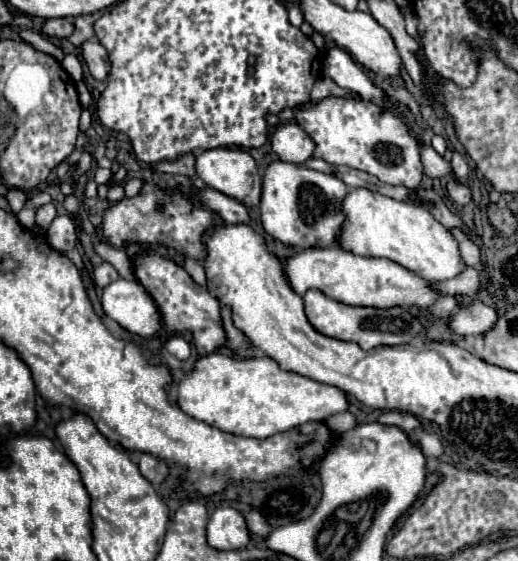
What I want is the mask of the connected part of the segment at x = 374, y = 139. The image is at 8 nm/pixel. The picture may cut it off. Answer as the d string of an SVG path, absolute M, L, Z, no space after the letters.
M326 97L318 105L306 103L294 111L298 125L316 141L314 157L330 165L344 165L350 169L366 171L382 183L402 185L416 189L422 181L422 163L418 143L410 137L402 119L384 111L372 101Z

